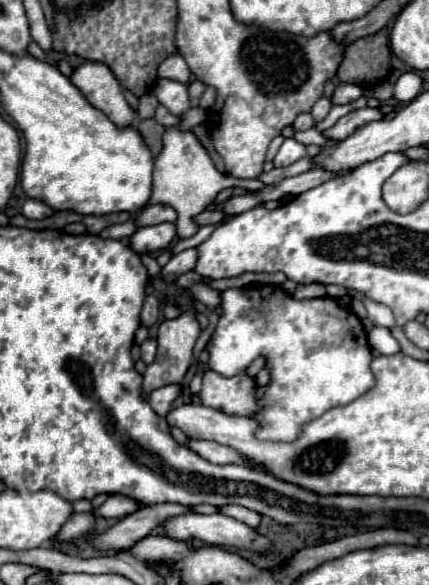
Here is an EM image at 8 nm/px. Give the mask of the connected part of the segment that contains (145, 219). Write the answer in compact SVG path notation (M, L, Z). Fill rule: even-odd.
M157 204L157 206L145 206L133 220L135 220L137 228L143 228L143 226L161 224L161 222L175 222L177 214L175 214L175 210L171 206Z

